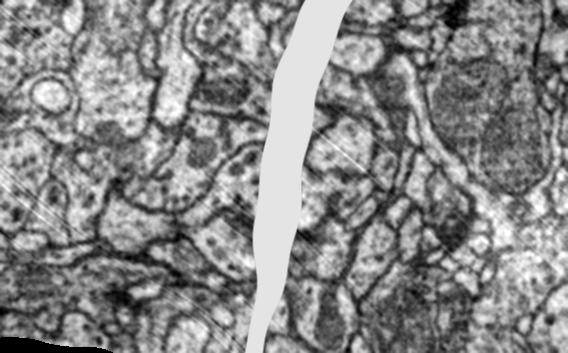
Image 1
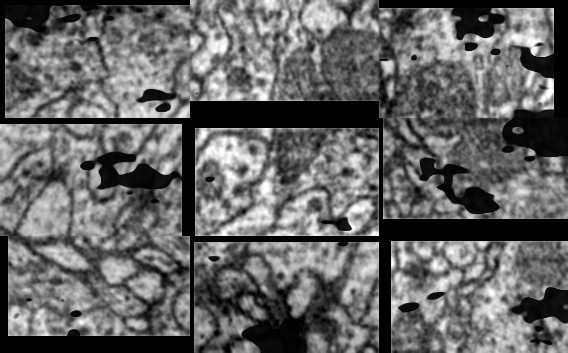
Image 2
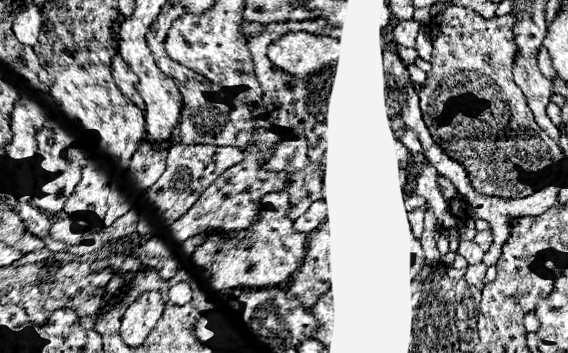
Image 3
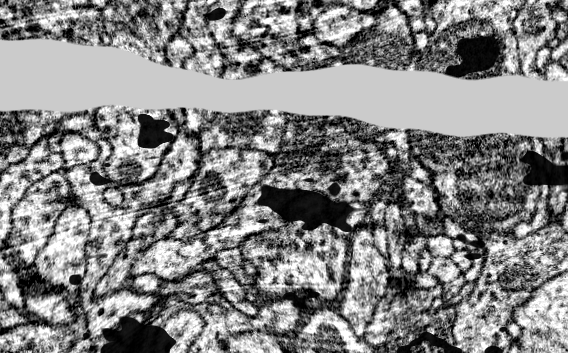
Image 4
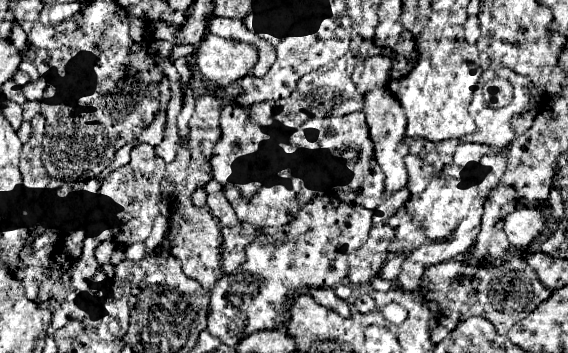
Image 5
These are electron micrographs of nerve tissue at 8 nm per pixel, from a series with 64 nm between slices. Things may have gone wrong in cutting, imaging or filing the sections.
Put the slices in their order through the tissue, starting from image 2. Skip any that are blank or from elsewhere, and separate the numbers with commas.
2, 4, 3, 1, 5

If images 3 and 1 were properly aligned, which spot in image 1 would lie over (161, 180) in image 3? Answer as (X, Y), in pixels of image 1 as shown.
(176, 153)

